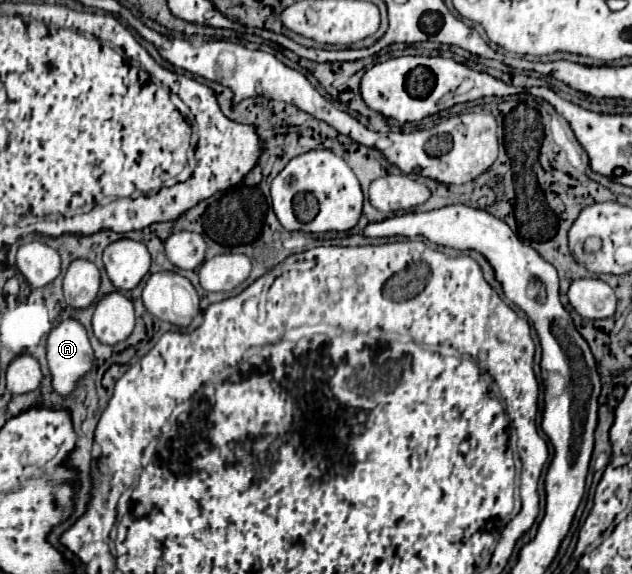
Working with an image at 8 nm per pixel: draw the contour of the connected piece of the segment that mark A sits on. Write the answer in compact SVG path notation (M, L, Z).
M67 317L57 327L53 327L53 331L47 337L47 361L53 375L53 389L61 395L71 393L77 379L83 377L93 367L93 349L85 327L77 319Z

